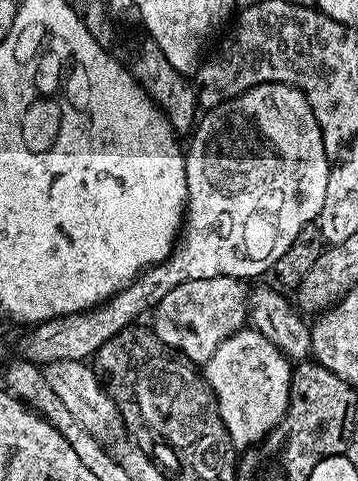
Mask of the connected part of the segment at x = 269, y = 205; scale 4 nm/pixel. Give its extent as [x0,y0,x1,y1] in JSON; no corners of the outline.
[24,85,330,363]

